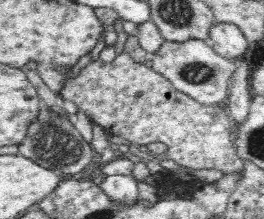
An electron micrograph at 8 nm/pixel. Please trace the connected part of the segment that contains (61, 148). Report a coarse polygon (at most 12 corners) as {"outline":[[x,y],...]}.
{"outline":[[42,107],[18,154],[65,177],[93,160],[93,148]]}

